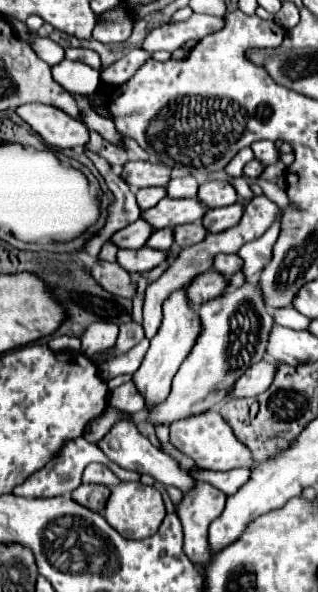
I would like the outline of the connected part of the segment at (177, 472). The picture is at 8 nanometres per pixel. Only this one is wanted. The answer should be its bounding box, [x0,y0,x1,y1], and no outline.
[97,421,193,491]

